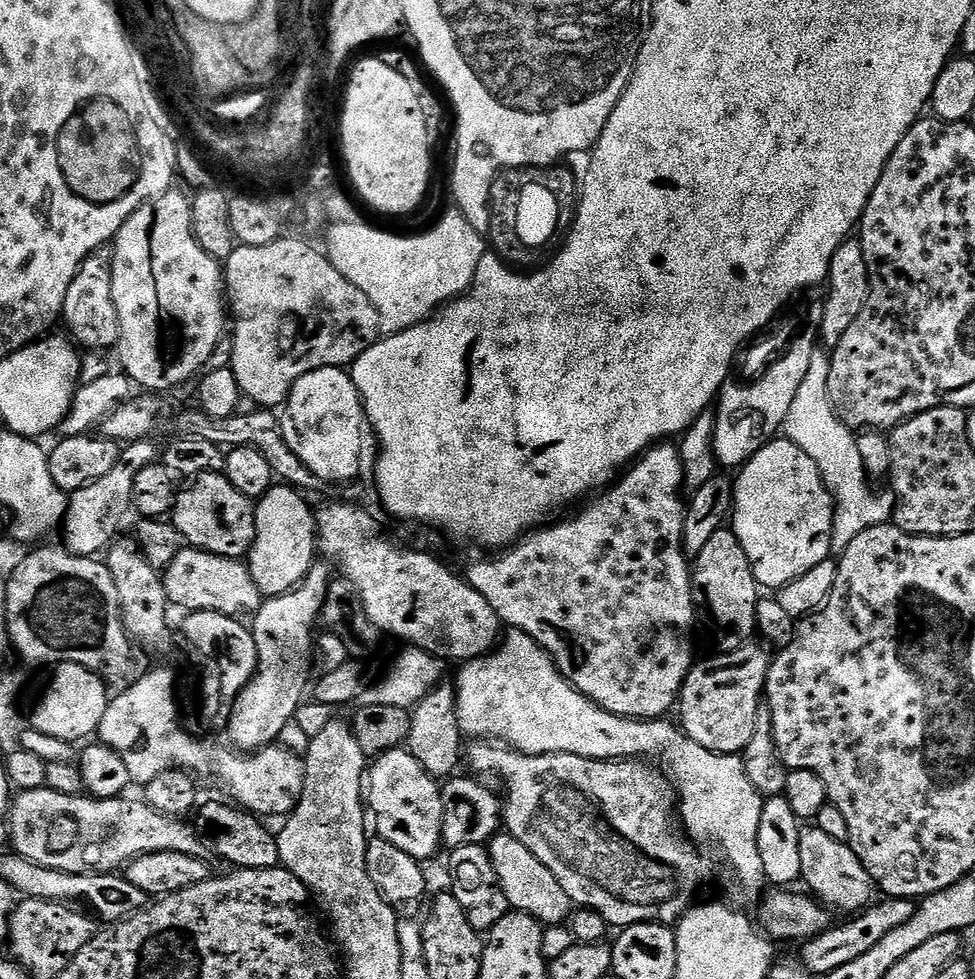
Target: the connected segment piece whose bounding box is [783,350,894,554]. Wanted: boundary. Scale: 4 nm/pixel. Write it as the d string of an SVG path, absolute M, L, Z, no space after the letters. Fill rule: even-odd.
M817 350L810 358L810 368L806 370L806 378L802 378L802 386L798 386L798 394L794 394L794 403L790 405L788 417L784 420L783 431L787 439L810 454L810 458L814 458L814 466L818 466L828 486L828 493L836 505L836 522L832 525L832 552L839 554L846 551L850 542L858 538L858 534L891 521L894 497L891 491L875 492L868 485L870 477L858 454L853 429L836 417L828 397L829 374L829 357Z

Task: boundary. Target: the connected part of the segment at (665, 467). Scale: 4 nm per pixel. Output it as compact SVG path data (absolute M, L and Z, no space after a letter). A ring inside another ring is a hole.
M657 442L647 449L615 483L605 487L599 494L593 495L583 505L585 508L581 512L574 513L569 520L560 520L557 524L549 523L547 526L541 526L521 536L515 544L503 549L499 554L489 555L492 556L489 560L474 561L469 566L468 572L466 571L468 583L474 590L478 590L478 594L482 594L482 598L486 598L486 602L490 602L490 606L494 606L494 614L498 614L501 625L517 628L530 638L534 638L534 642L538 642L538 646L544 649L549 658L556 663L556 669L583 696L590 698L599 708L604 708L619 716L631 716L641 720L667 717L671 708L673 711L680 694L680 688L694 663L692 627L697 627L698 617L696 608L692 604L690 560L684 555L684 510L686 504L683 499L680 501L682 487L683 476L679 447L672 442Z

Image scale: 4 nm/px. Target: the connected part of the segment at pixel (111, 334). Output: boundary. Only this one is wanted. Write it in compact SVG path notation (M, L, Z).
M111 251L92 252L82 262L78 274L66 290L63 320L65 326L68 327L67 335L81 349L109 350L108 348L117 347L120 338L120 323L118 322L118 310L114 306Z

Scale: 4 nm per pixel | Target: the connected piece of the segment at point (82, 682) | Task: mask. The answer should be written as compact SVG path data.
M61 662L51 672L48 689L41 694L40 701L32 712L32 720L30 716L31 727L53 738L71 742L87 741L91 737L88 735L91 732L93 735L99 729L102 714L106 714L108 709L109 685L98 673L91 672L86 666Z

